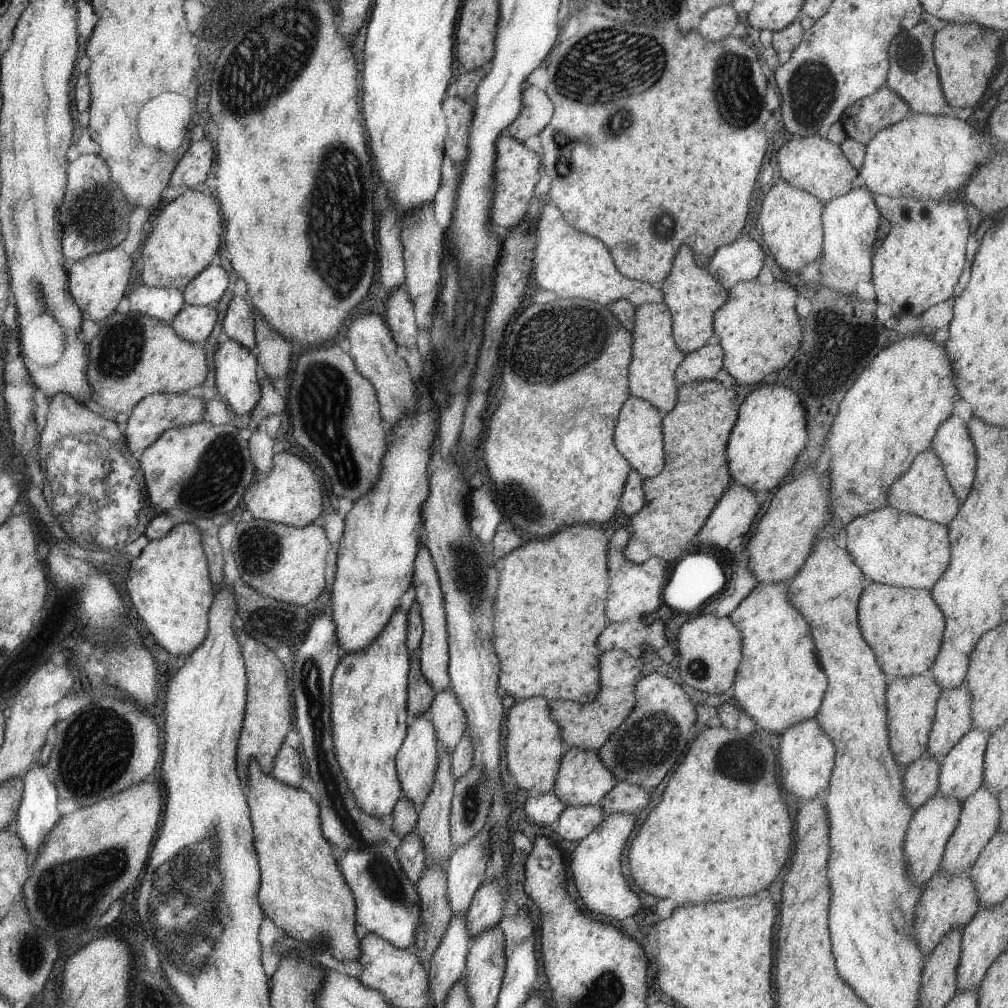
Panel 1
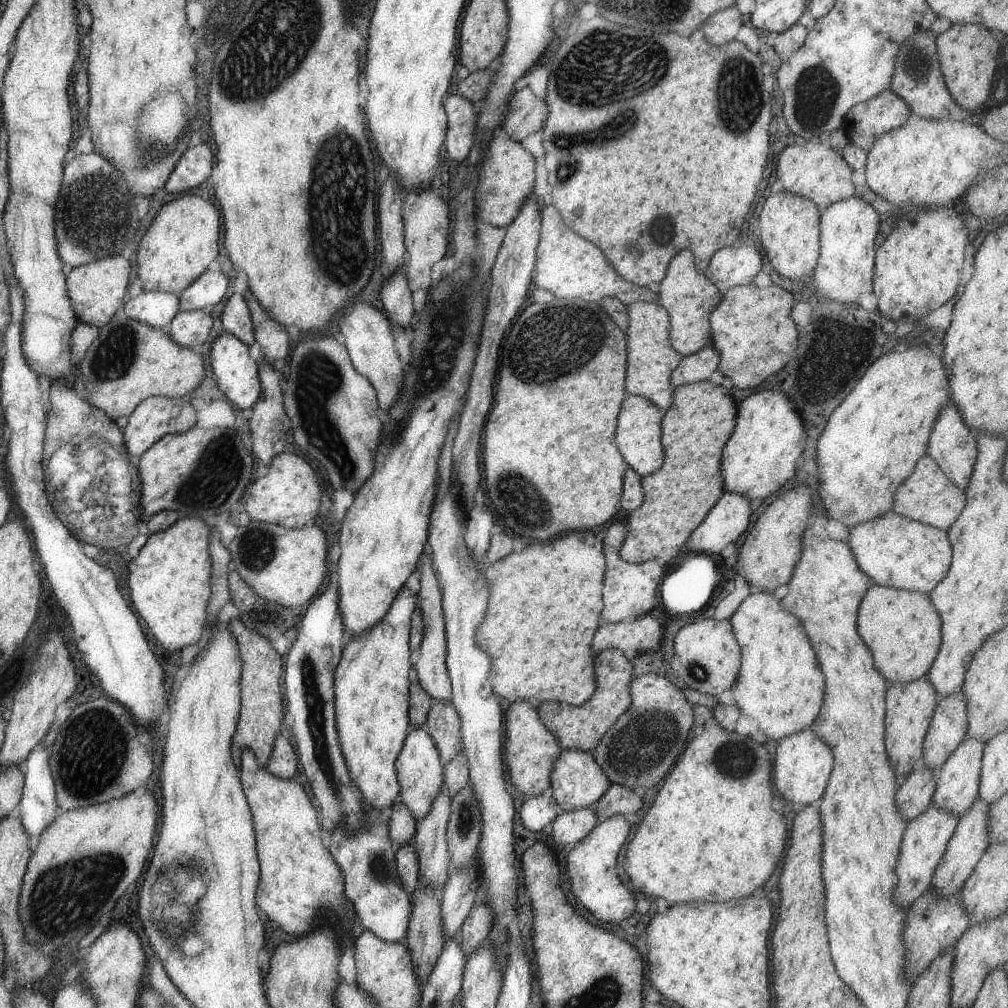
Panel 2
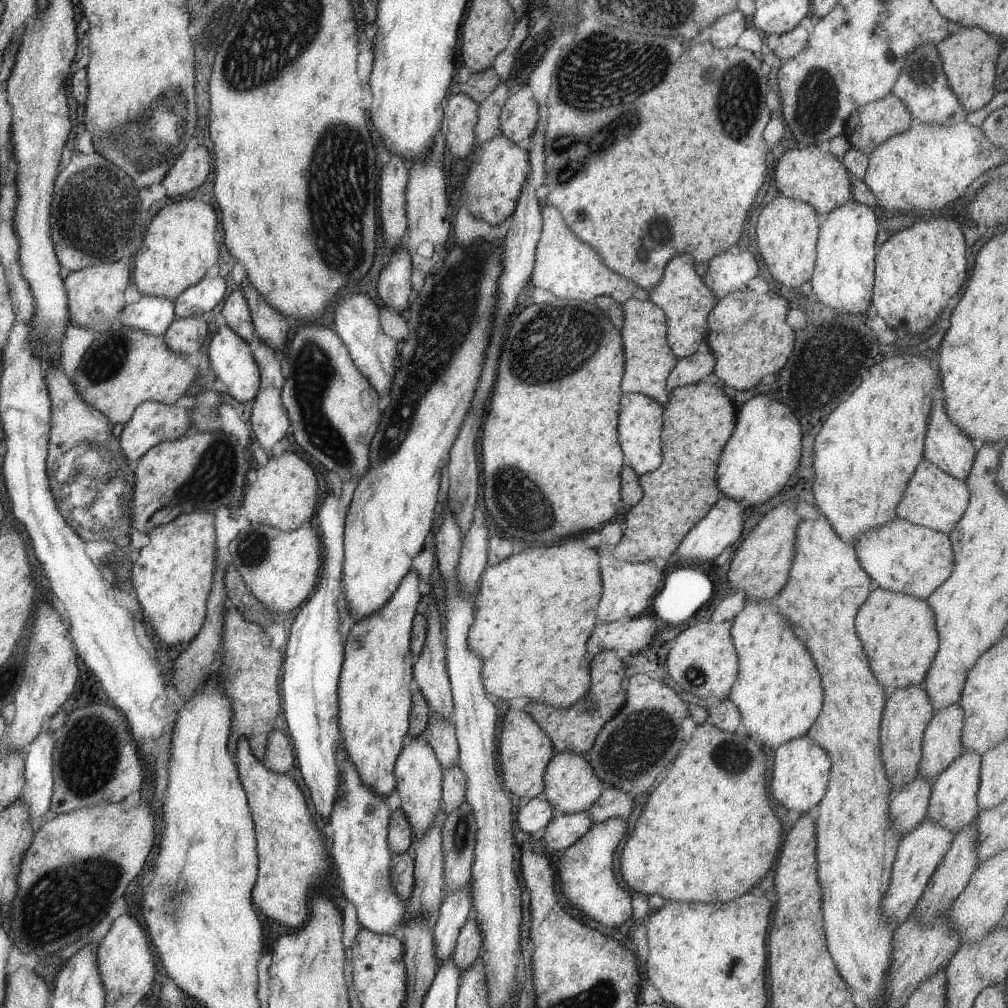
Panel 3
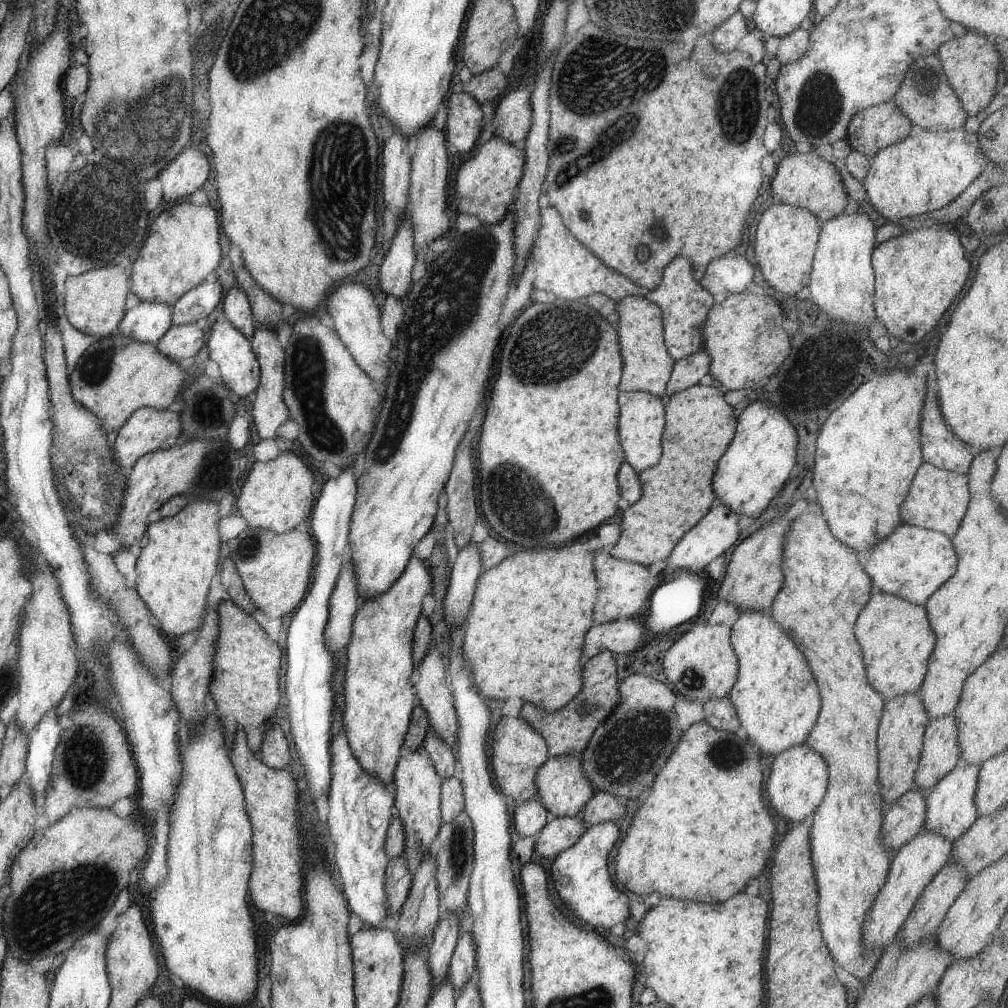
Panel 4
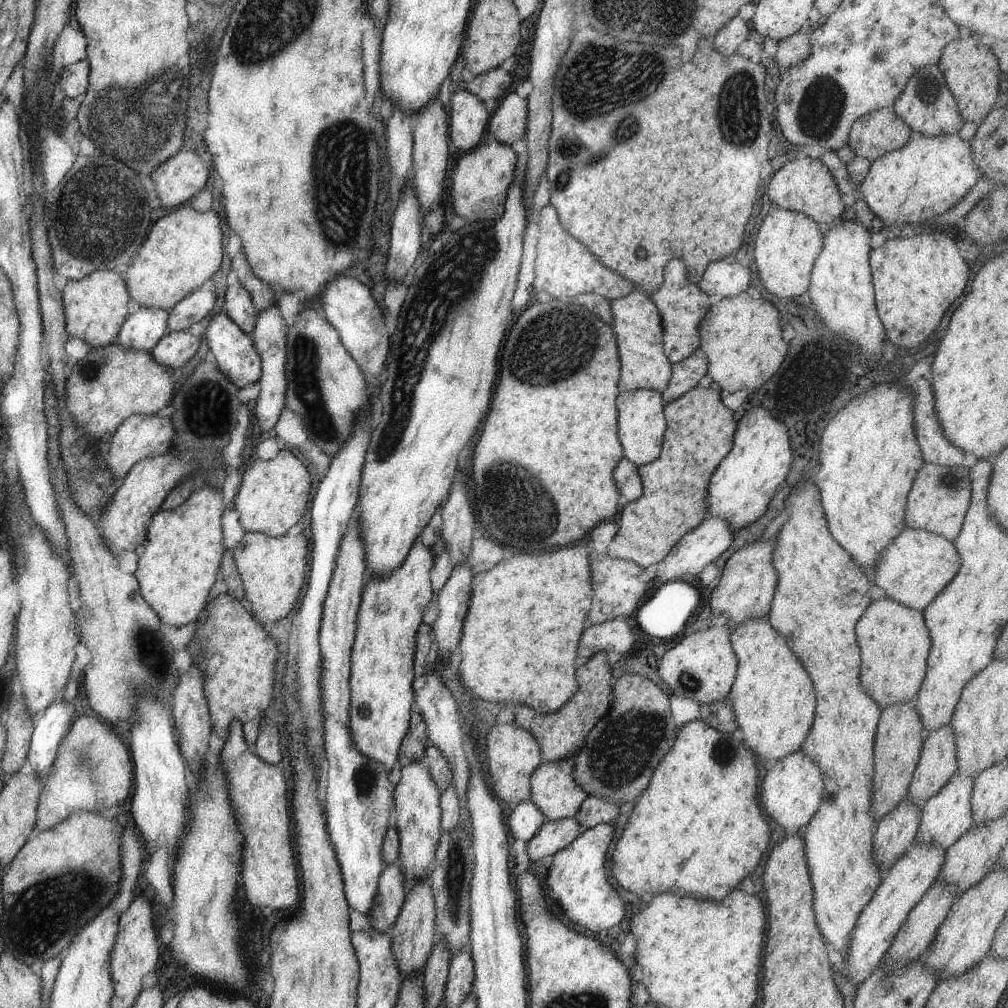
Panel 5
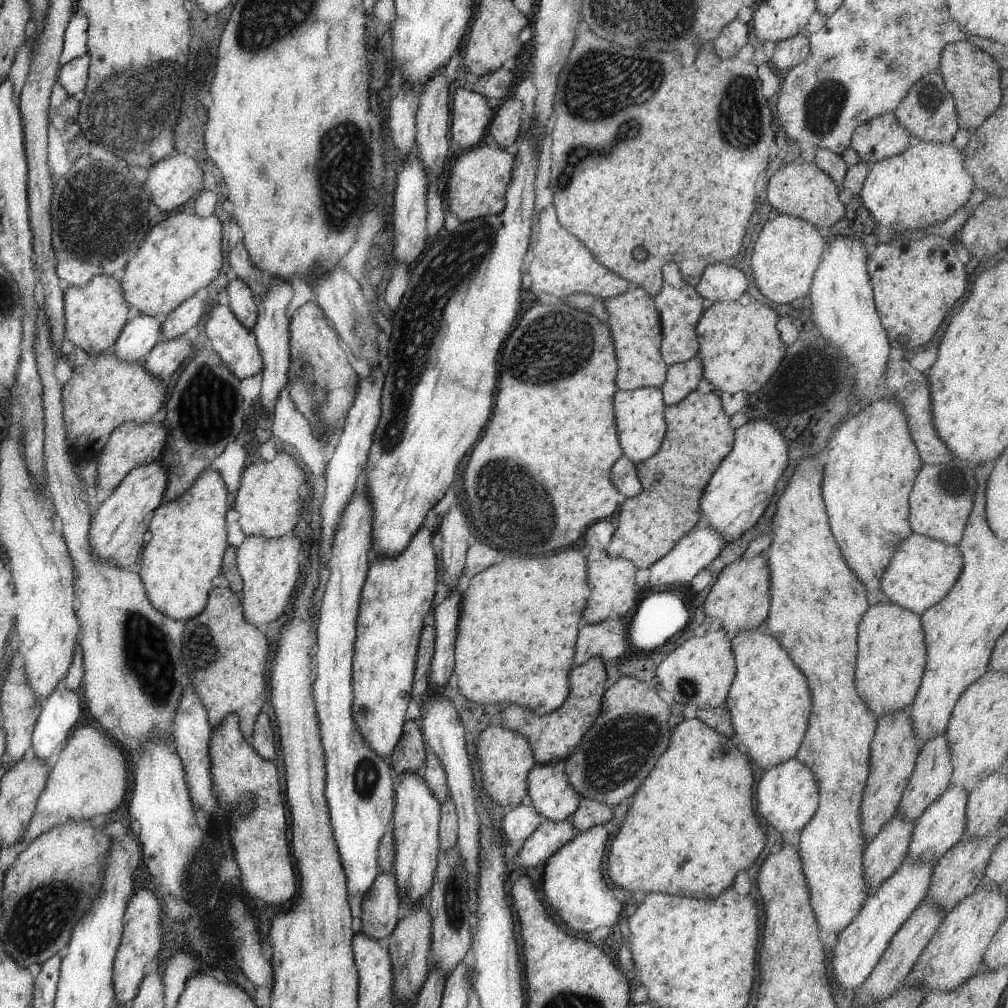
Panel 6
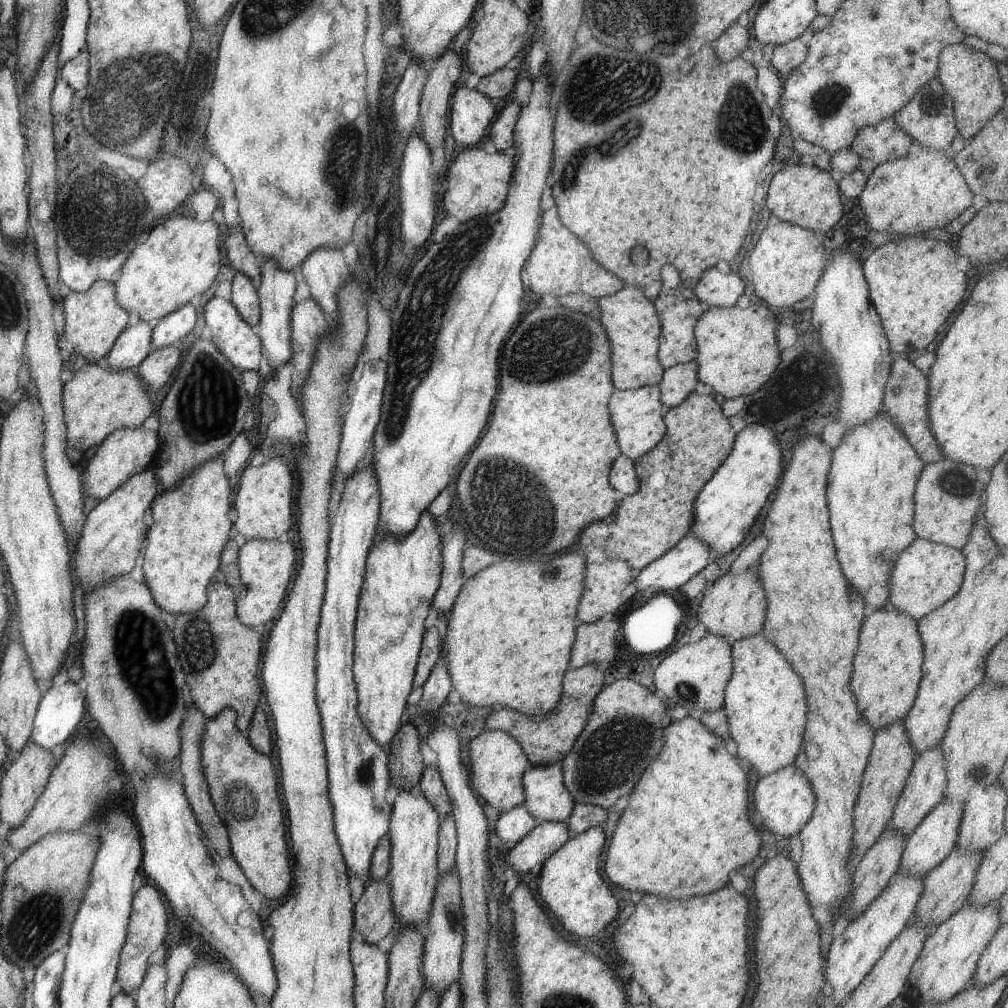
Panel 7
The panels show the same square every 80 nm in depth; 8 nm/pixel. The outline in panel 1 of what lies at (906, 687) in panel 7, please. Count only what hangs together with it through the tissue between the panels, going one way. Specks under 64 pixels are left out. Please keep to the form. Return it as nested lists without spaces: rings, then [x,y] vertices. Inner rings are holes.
[[[866,582],[859,598],[858,624],[889,679],[928,674],[939,653],[946,619],[926,589]]]

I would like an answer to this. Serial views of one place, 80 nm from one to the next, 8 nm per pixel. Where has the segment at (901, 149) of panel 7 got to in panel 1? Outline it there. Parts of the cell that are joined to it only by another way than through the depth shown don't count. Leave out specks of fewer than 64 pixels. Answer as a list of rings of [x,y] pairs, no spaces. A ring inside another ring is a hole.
[[[884,86],[849,106],[842,125],[848,137],[866,147],[878,131],[904,120],[910,113],[906,101]]]

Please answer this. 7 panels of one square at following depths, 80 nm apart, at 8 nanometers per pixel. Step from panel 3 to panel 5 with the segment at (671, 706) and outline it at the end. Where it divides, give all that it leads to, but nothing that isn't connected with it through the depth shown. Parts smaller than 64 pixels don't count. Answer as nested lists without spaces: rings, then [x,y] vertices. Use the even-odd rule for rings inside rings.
[[[632,673],[613,682],[609,711],[590,729],[586,742],[574,756],[574,780],[589,794],[574,818],[584,832],[597,824],[618,818],[618,800],[634,802],[642,792],[658,762],[674,746],[676,728],[669,696],[650,679]]]

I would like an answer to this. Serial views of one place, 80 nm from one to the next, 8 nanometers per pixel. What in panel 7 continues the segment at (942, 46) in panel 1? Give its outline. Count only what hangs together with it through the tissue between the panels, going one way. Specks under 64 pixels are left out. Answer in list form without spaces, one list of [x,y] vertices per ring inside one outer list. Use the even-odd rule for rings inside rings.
[[[964,43],[946,46],[941,52],[937,76],[952,99],[956,128],[966,142],[978,134],[986,122],[990,122],[990,118],[995,117],[1004,106],[1007,89],[998,75],[996,65],[987,54]]]

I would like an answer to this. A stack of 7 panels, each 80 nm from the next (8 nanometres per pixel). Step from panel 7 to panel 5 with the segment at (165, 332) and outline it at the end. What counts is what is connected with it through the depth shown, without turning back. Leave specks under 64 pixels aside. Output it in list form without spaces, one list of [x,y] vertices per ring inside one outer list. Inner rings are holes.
[[[205,288],[198,289],[169,310],[169,332],[184,331],[184,328],[194,329],[196,322],[210,314],[216,298],[214,292],[202,292],[202,289]]]

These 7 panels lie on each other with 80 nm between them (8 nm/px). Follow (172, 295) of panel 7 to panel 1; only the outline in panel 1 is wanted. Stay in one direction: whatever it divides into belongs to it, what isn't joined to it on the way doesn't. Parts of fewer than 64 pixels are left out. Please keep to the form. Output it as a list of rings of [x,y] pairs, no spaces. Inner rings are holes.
[[[186,190],[170,201],[157,218],[156,227],[142,244],[142,282],[149,287],[186,290],[190,281],[202,273],[212,262],[220,248],[222,217],[218,212],[218,202],[210,191],[202,193]]]

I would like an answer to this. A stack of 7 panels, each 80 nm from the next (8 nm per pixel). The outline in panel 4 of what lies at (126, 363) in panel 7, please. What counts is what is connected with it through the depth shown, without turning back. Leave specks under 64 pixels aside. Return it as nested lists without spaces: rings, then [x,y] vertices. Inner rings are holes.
[[[141,301],[138,306],[126,311],[118,332],[123,337],[156,346],[173,325],[171,307],[164,303]]]

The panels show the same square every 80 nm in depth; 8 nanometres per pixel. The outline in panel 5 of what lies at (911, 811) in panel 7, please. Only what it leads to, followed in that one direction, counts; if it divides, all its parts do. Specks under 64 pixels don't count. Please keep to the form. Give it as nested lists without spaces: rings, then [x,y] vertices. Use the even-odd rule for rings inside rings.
[[[951,727],[930,731],[924,741],[907,798],[918,808],[938,794],[957,772],[957,750]]]

